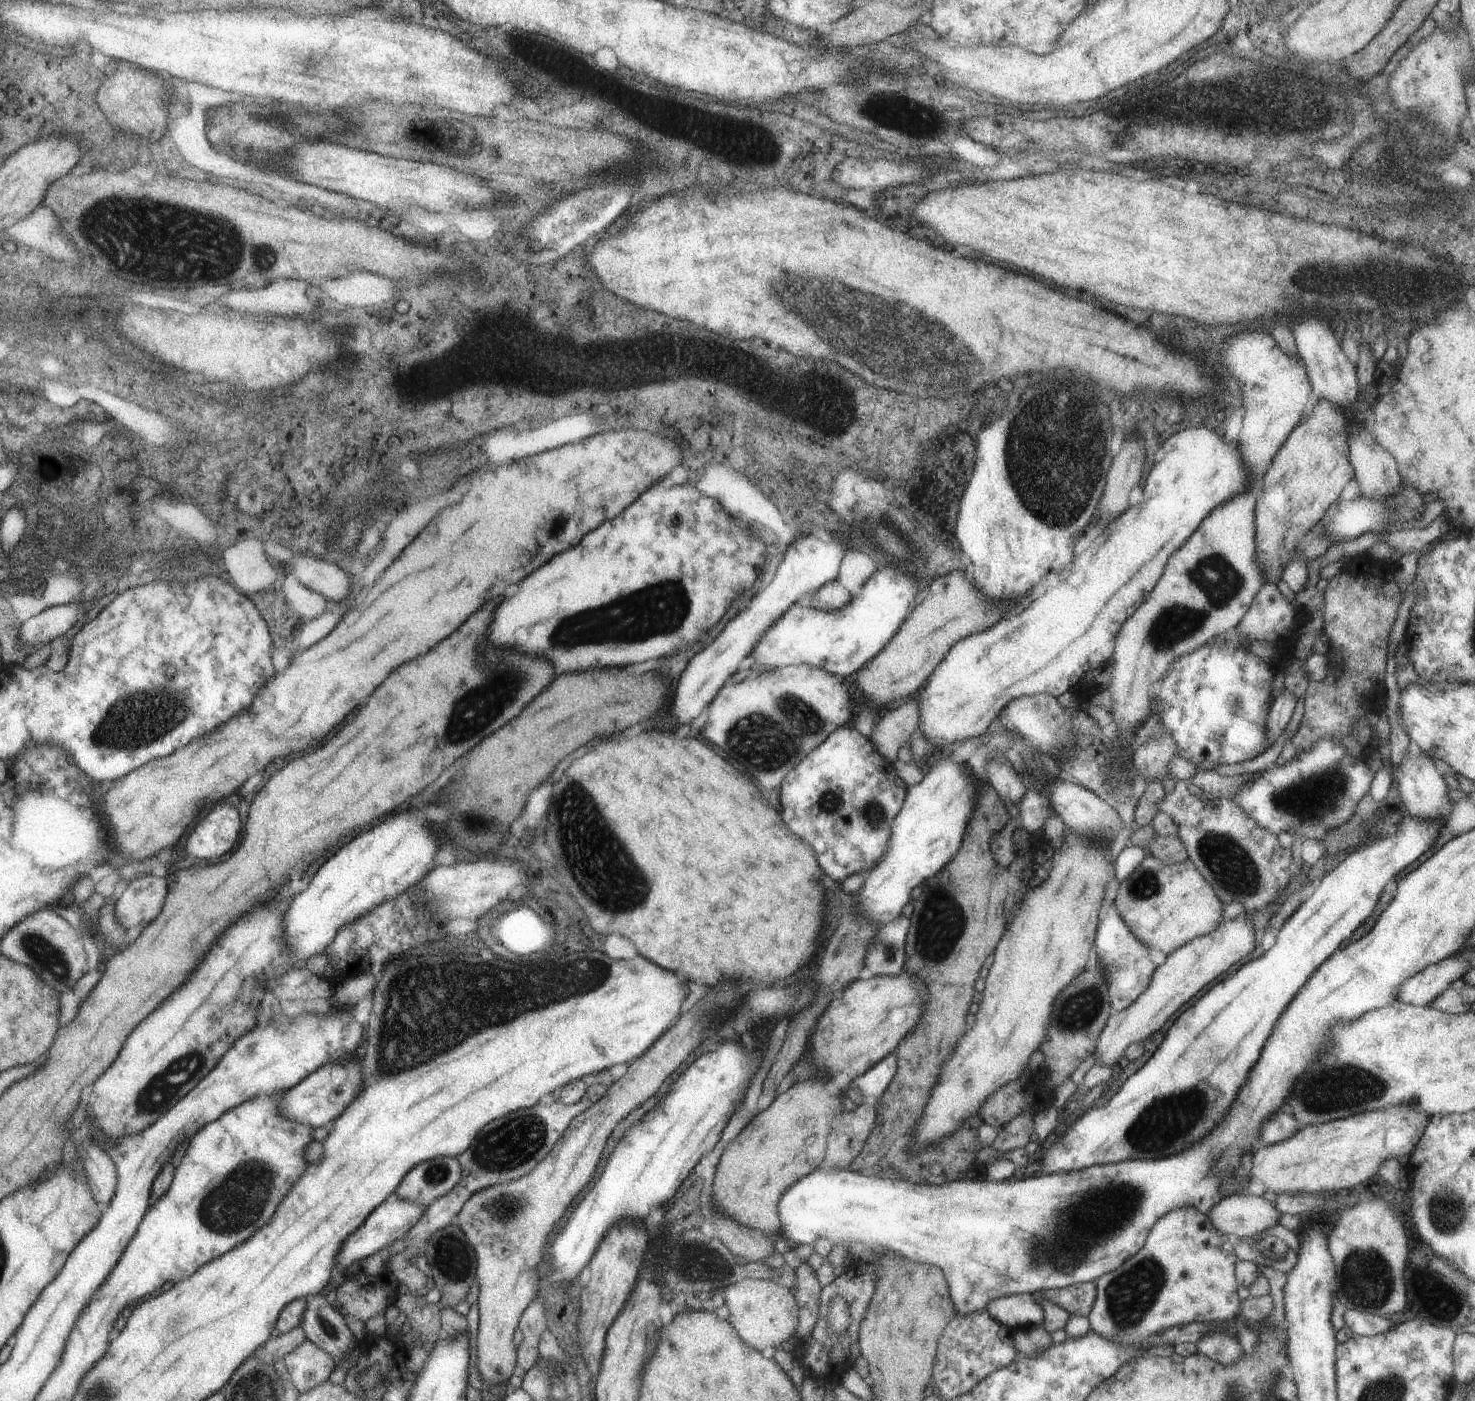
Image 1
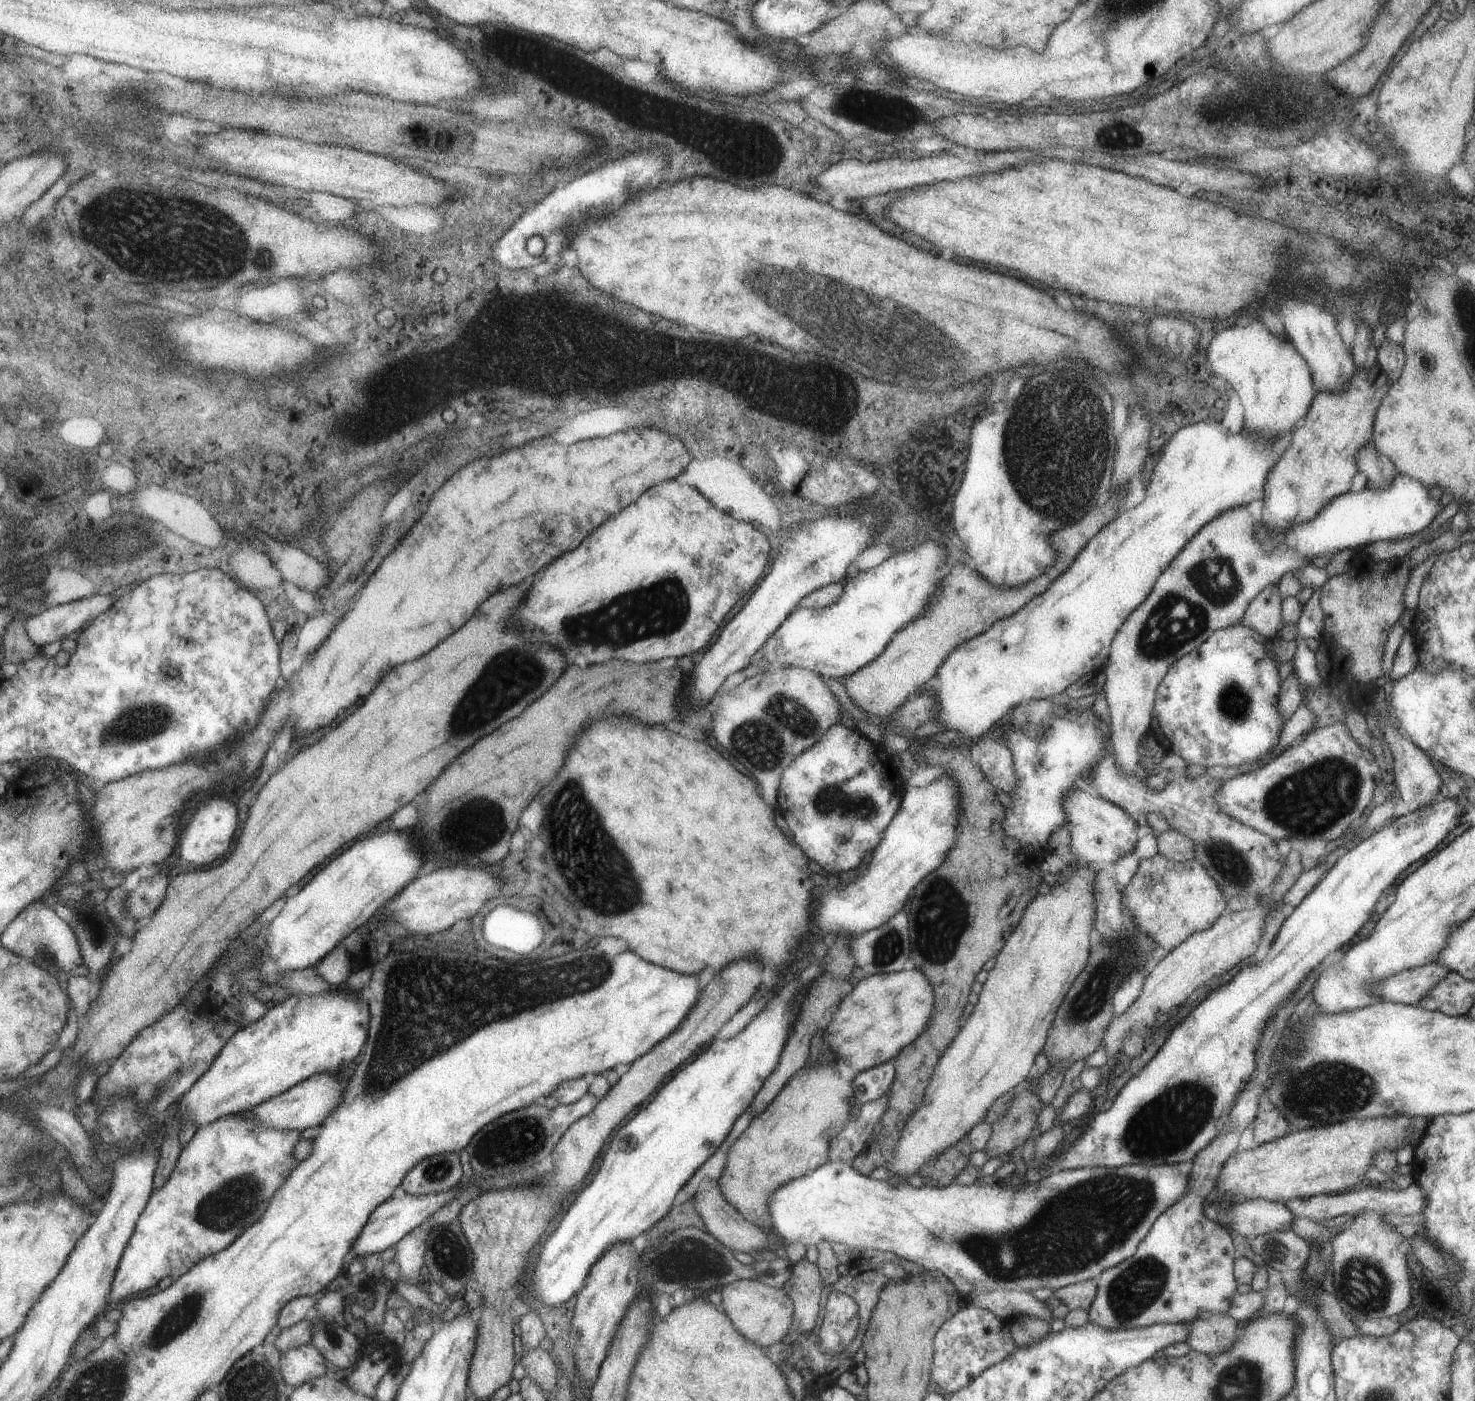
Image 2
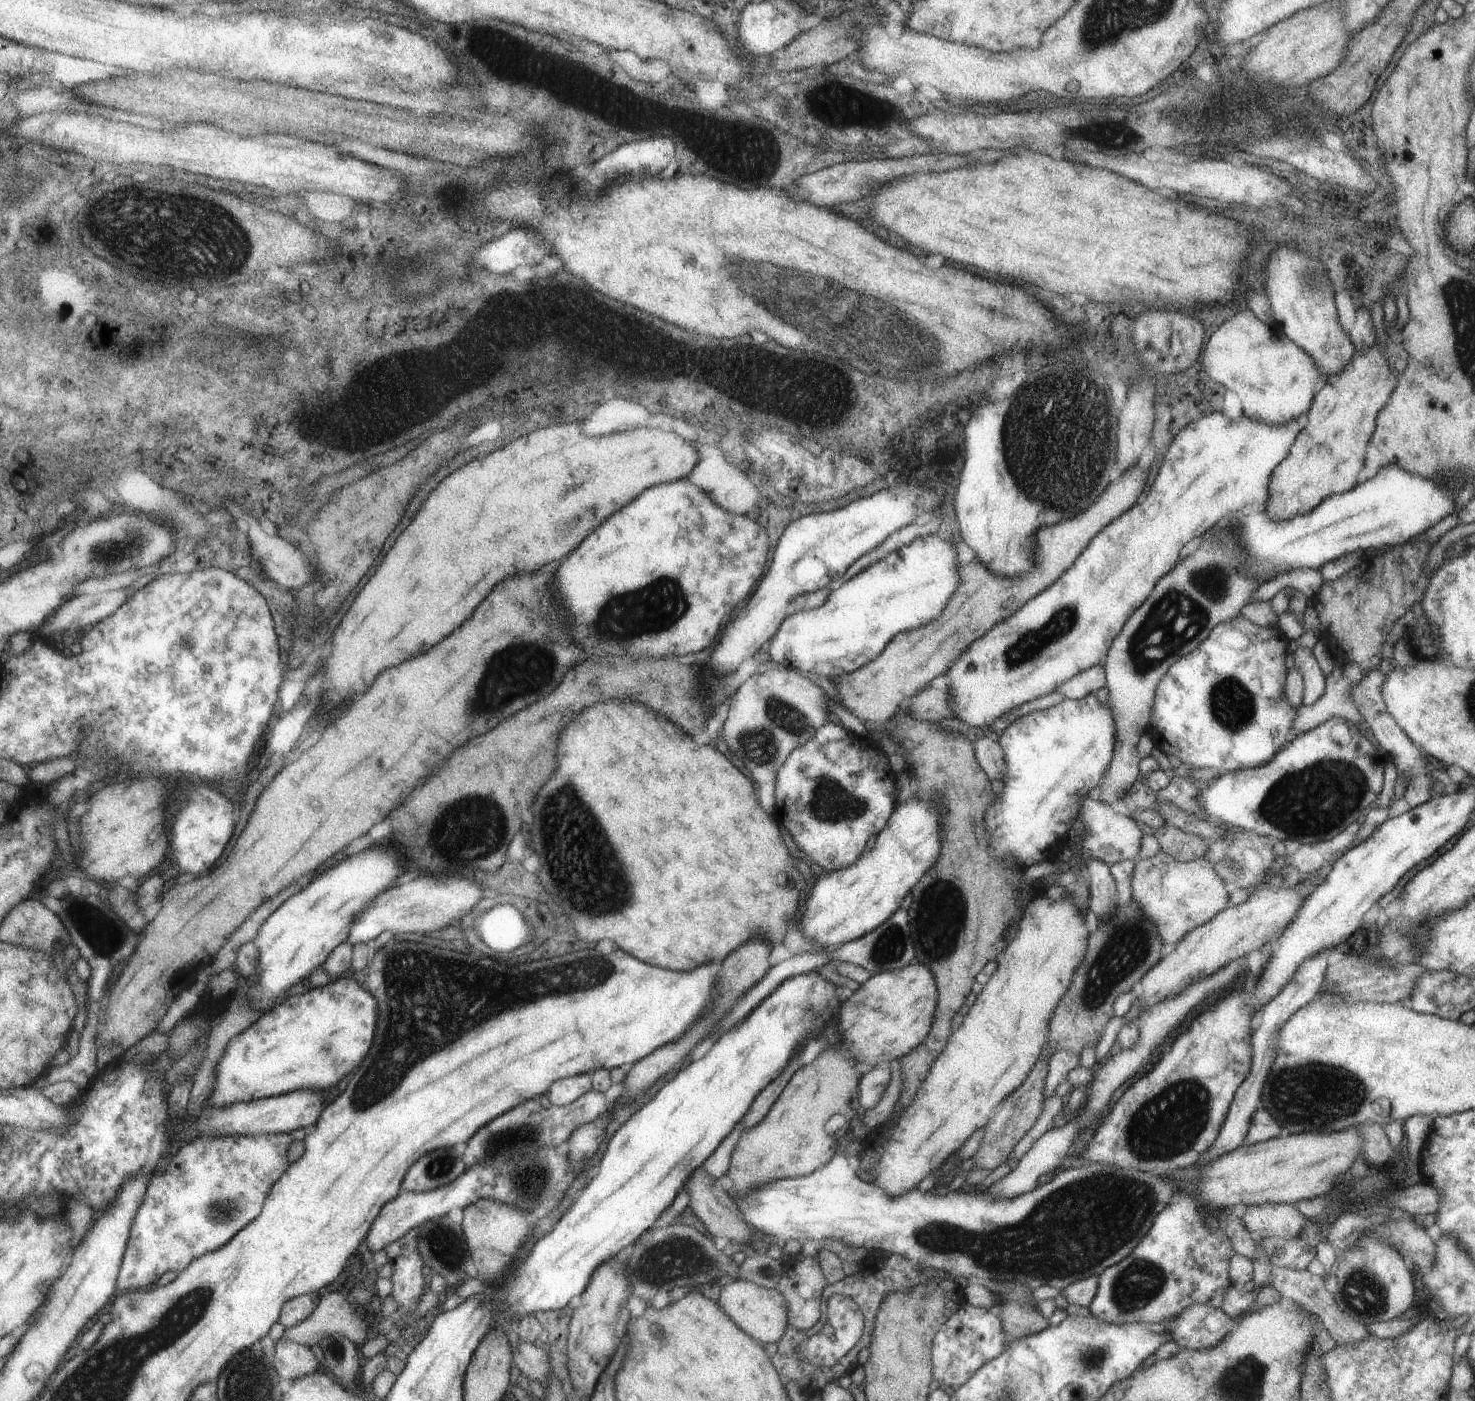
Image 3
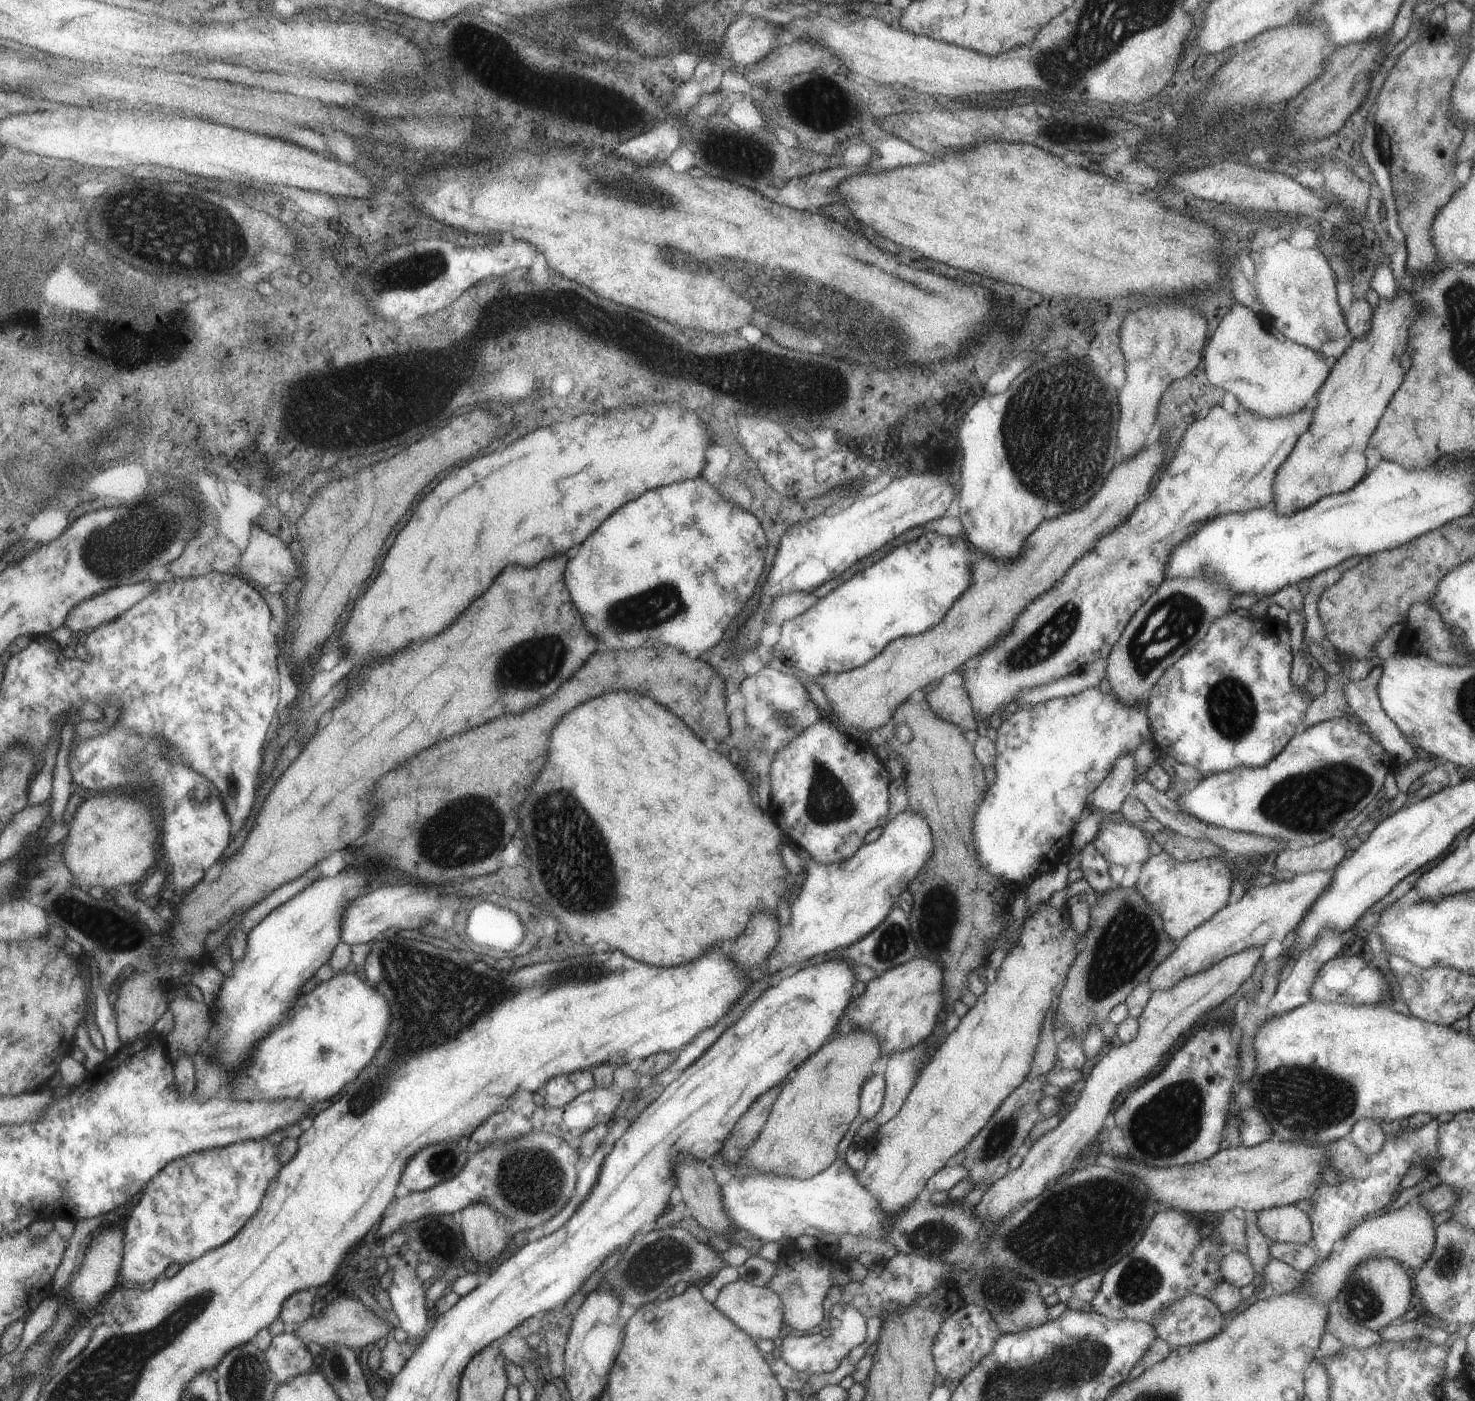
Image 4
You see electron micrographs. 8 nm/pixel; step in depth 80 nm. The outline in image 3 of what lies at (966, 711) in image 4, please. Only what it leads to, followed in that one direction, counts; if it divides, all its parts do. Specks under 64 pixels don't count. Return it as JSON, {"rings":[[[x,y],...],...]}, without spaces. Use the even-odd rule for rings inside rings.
{"rings":[[[928,687],[919,691],[911,698],[907,714],[916,721],[937,723],[942,718],[953,718],[949,705],[946,702],[946,689]]]}

